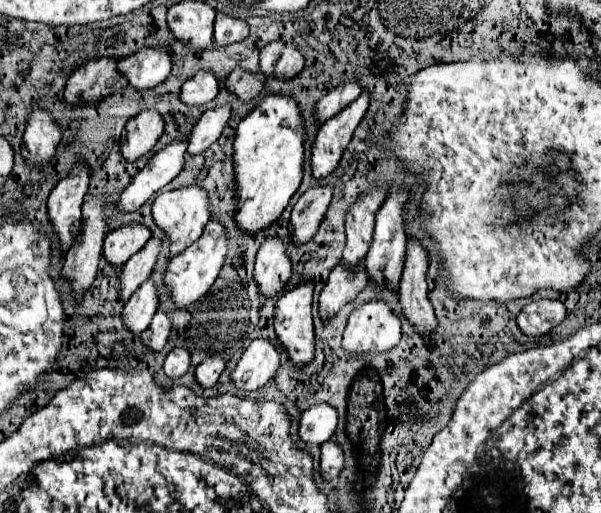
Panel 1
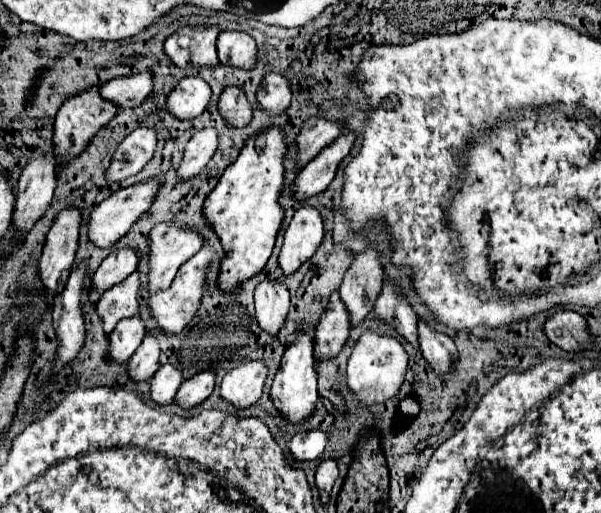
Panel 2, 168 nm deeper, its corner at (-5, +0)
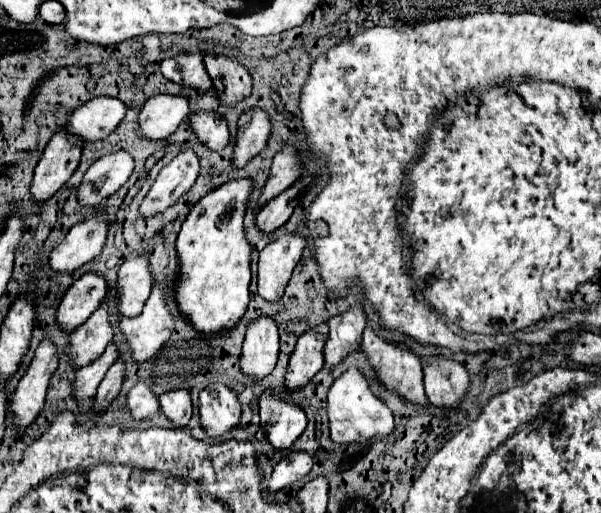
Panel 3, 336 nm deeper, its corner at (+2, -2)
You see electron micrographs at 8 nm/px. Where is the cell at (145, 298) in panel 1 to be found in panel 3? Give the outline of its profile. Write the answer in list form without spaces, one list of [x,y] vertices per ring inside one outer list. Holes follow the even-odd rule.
[[[109,344],[105,348],[105,352],[89,366],[81,368],[75,372],[75,380],[73,380],[73,396],[77,396],[77,404],[81,412],[87,412],[93,404],[95,392],[99,382],[103,380],[103,376],[107,374],[109,366],[117,360],[117,350],[115,344]]]

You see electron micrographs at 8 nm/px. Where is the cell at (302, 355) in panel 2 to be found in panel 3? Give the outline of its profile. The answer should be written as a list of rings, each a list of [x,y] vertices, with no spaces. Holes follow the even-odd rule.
[[[271,390],[259,398],[261,428],[275,450],[289,448],[305,430],[307,418],[299,406],[283,402]]]

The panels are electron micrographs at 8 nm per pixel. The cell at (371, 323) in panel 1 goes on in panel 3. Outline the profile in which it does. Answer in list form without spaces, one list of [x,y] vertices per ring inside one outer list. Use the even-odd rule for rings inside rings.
[[[351,368],[333,382],[327,398],[327,418],[331,440],[337,444],[365,444],[369,440],[389,436],[389,432],[393,430],[391,410],[373,396],[367,380],[357,368]]]

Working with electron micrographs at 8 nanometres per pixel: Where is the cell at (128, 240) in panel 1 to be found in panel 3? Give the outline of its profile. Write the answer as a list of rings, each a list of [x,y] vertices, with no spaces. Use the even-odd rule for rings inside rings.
[[[85,274],[73,282],[73,286],[65,292],[55,320],[63,332],[73,332],[81,326],[103,302],[107,292],[105,278],[99,274]]]

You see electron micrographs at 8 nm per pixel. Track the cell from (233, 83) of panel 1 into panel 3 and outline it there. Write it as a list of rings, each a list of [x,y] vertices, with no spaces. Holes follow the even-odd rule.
[[[201,112],[189,116],[189,126],[193,128],[193,134],[201,144],[205,144],[209,150],[223,150],[229,142],[229,128],[227,122],[215,116],[213,112]]]

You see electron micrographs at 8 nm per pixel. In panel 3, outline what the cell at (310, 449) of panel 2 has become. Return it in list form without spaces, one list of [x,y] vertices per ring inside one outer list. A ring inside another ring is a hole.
[[[291,452],[287,458],[283,458],[273,474],[271,474],[271,480],[267,484],[267,492],[281,492],[281,490],[287,490],[291,488],[295,482],[303,480],[309,470],[313,466],[313,460],[307,452]]]

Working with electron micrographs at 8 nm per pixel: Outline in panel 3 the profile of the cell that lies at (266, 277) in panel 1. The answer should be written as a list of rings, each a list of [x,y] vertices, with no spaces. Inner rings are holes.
[[[259,316],[247,330],[239,368],[251,380],[263,380],[275,368],[279,356],[277,324],[269,316]]]

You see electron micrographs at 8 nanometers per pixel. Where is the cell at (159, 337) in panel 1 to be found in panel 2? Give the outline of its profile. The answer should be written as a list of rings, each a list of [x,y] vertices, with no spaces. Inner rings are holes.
[[[146,334],[140,348],[128,360],[128,374],[134,380],[148,380],[160,368],[160,344],[158,338]]]

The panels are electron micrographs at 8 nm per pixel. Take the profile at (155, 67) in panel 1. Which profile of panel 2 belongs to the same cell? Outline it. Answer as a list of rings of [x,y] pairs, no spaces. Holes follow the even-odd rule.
[[[150,70],[142,74],[130,74],[130,76],[118,76],[114,80],[108,80],[102,84],[100,94],[104,100],[110,100],[122,108],[134,108],[140,106],[142,100],[152,94],[154,82]]]

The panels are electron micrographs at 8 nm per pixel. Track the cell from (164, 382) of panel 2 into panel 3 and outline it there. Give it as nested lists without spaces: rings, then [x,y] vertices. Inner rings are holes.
[[[145,382],[135,384],[135,388],[129,390],[127,394],[127,410],[131,412],[133,420],[145,420],[159,412],[159,400],[151,392],[151,386]]]

